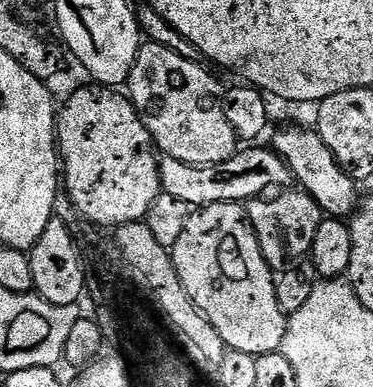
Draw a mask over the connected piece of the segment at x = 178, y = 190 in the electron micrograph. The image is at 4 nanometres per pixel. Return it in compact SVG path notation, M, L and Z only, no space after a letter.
M242 148L228 160L224 160L224 164L215 166L193 166L175 158L163 157L158 163L158 179L163 194L176 196L176 200L184 200L191 208L201 208L217 202L249 203L279 188L289 187L292 175L286 161L279 154L275 154L273 149Z

